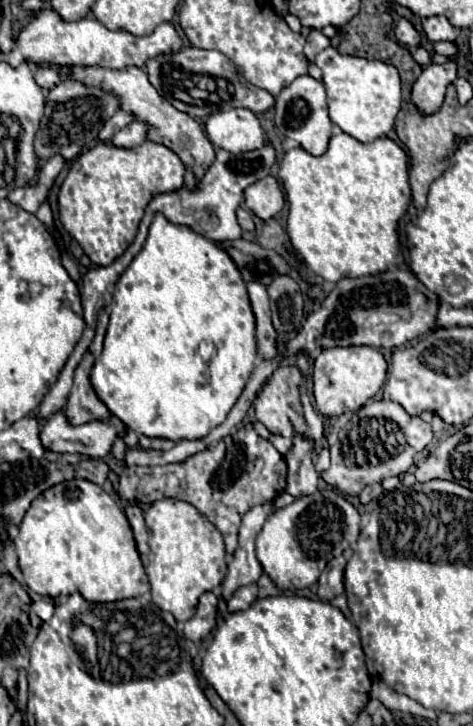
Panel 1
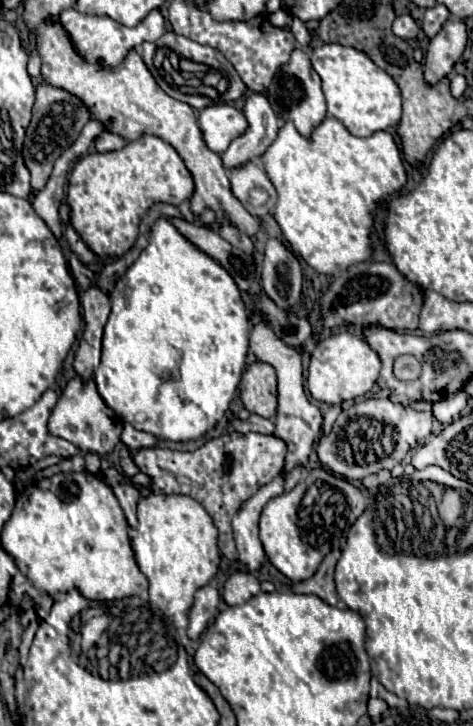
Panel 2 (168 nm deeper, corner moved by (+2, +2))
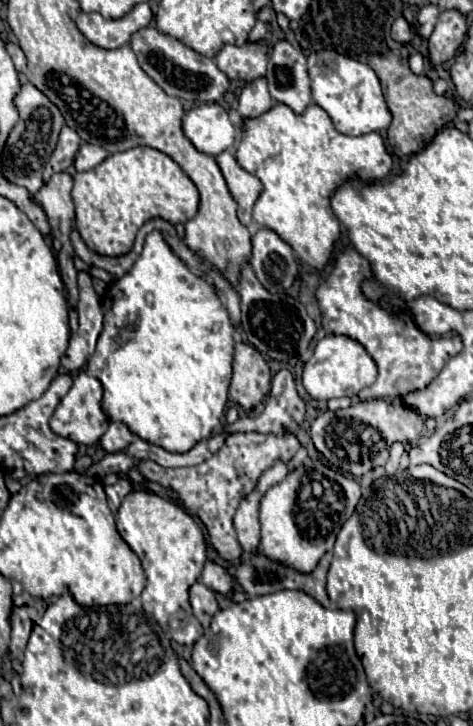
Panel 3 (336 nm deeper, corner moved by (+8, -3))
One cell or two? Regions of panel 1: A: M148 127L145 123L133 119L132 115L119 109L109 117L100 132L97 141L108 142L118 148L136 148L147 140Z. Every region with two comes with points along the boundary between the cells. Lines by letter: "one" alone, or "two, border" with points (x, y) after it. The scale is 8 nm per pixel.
A: two, border (133, 121), (122, 127), (109, 140), (110, 142)

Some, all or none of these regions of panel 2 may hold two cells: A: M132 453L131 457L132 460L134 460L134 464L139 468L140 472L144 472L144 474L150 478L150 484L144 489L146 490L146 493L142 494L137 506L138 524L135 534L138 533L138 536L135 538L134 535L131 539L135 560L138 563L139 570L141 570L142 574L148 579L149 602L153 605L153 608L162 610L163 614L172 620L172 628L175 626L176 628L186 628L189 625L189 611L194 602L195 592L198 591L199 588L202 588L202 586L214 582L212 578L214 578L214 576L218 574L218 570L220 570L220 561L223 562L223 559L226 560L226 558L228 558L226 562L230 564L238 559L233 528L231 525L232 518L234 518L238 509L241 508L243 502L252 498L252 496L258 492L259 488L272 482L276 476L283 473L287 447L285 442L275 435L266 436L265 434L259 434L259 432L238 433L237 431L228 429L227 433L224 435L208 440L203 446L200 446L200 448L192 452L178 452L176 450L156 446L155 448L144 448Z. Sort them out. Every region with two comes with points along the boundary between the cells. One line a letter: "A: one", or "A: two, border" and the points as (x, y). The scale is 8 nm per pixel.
A: two, border (146, 492), (180, 493), (193, 497), (213, 521), (217, 530), (217, 547), (223, 558)

